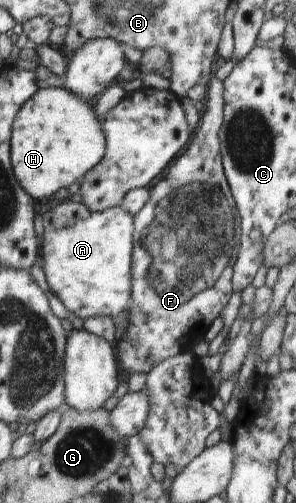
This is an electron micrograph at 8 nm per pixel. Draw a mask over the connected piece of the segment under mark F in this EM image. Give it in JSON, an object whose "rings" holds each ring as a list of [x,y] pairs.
{"rings":[[[213,77],[207,88],[207,97],[201,107],[200,122],[192,138],[178,159],[174,159],[172,163],[164,171],[162,175],[158,175],[158,179],[154,179],[154,183],[150,183],[149,198],[144,205],[134,215],[133,221],[133,243],[132,250],[132,269],[131,269],[131,298],[128,310],[129,327],[114,345],[116,349],[117,361],[122,363],[122,369],[128,373],[148,373],[155,365],[161,361],[183,352],[188,349],[192,341],[204,339],[205,333],[208,331],[208,325],[211,324],[221,311],[226,307],[230,294],[233,292],[231,277],[233,276],[234,262],[236,261],[236,253],[238,251],[239,237],[241,233],[240,218],[236,204],[231,194],[230,186],[223,172],[223,161],[220,153],[219,131],[223,124],[223,81]]]}

